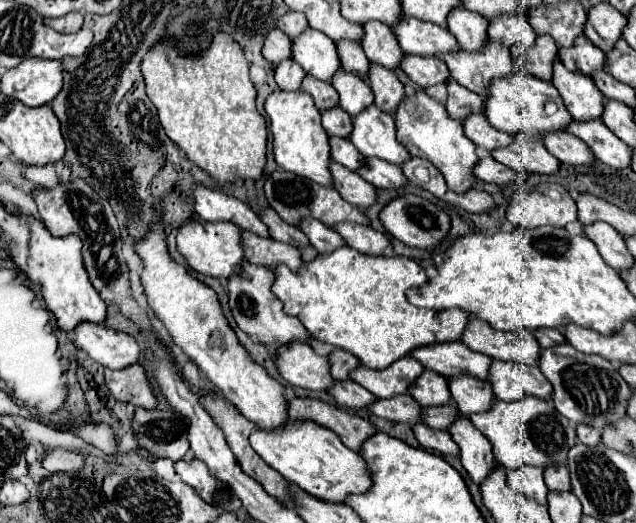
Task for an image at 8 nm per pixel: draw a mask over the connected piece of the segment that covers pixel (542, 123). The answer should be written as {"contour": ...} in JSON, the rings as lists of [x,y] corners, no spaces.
{"contour":[[[516,70],[516,74],[506,80],[500,78],[492,82],[490,96],[484,104],[484,114],[496,130],[512,136],[530,132],[536,140],[542,140],[550,132],[566,132],[566,126],[572,122],[572,114],[566,110],[558,90],[550,82],[530,78],[524,70]]]}

